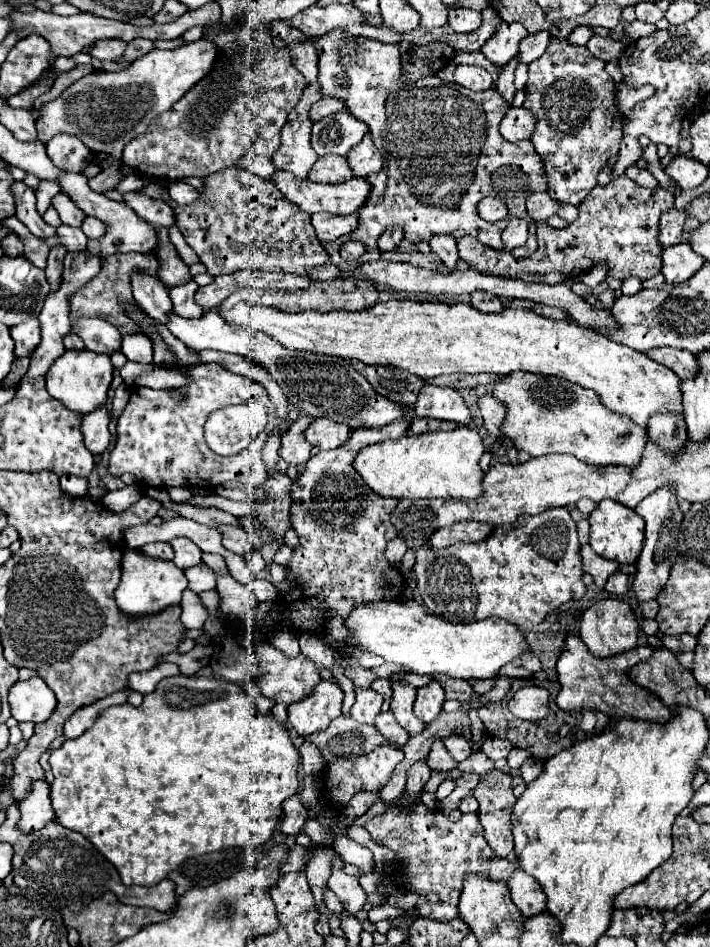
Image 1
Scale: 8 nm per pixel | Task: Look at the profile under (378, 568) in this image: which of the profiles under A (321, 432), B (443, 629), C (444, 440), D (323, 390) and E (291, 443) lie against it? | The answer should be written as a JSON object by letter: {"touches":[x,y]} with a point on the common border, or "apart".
{"A":{"touches":[340,445]},"B":{"touches":[372,601]},"C":{"touches":[362,477]},"D":{"touches":[384,425]},"E":{"touches":[305,464]}}

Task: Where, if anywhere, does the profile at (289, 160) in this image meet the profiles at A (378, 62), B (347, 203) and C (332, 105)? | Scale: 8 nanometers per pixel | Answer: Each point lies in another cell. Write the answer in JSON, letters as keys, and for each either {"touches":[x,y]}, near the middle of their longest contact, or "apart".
{"A":{"touches":[320,89]},"B":{"touches":[291,173]},"C":{"touches":[310,109]}}

